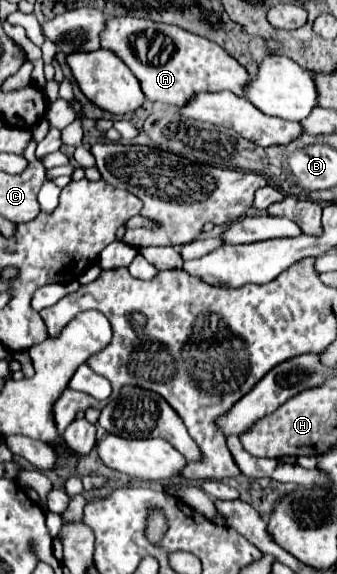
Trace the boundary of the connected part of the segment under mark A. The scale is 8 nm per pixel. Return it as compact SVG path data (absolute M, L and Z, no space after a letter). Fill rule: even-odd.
M131 16L111 18L107 20L107 30L101 34L101 46L113 50L131 68L141 82L141 90L147 100L177 108L183 108L199 92L229 90L243 98L245 86L251 80L247 70L219 44L191 34L179 26L167 26Z

